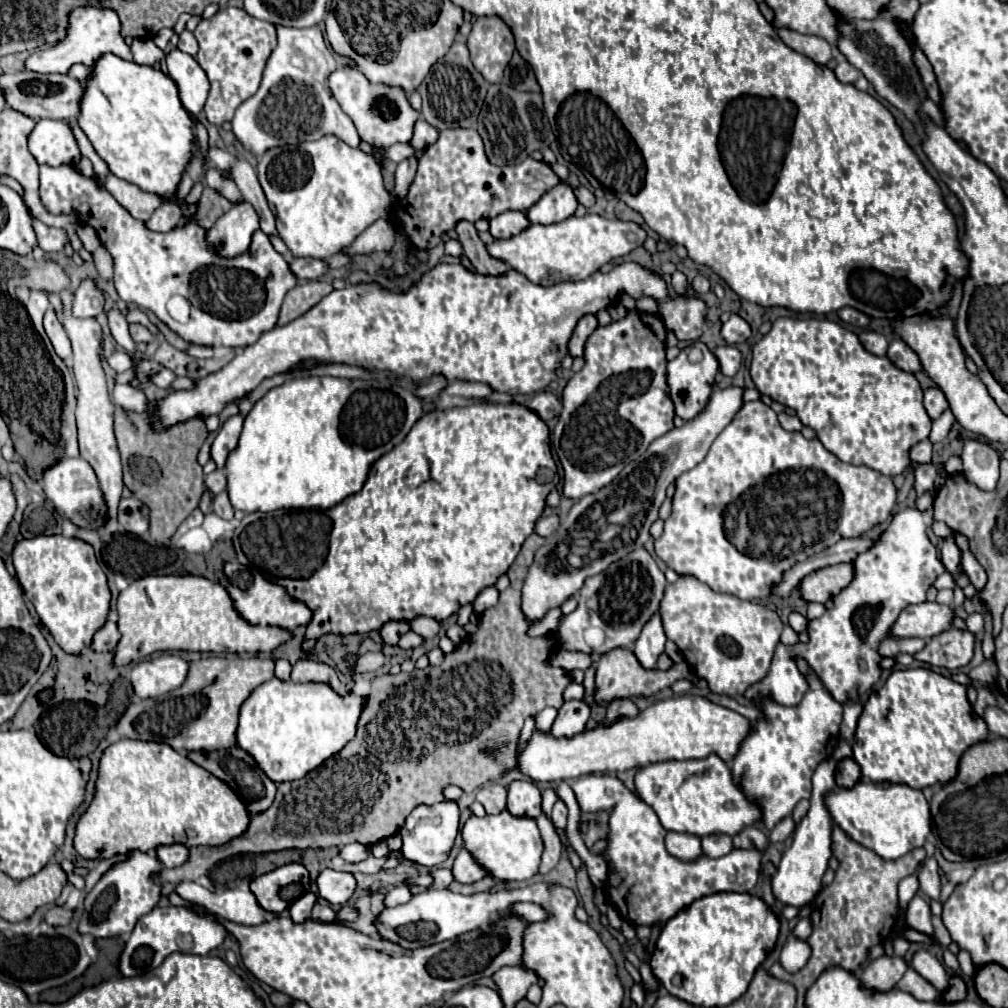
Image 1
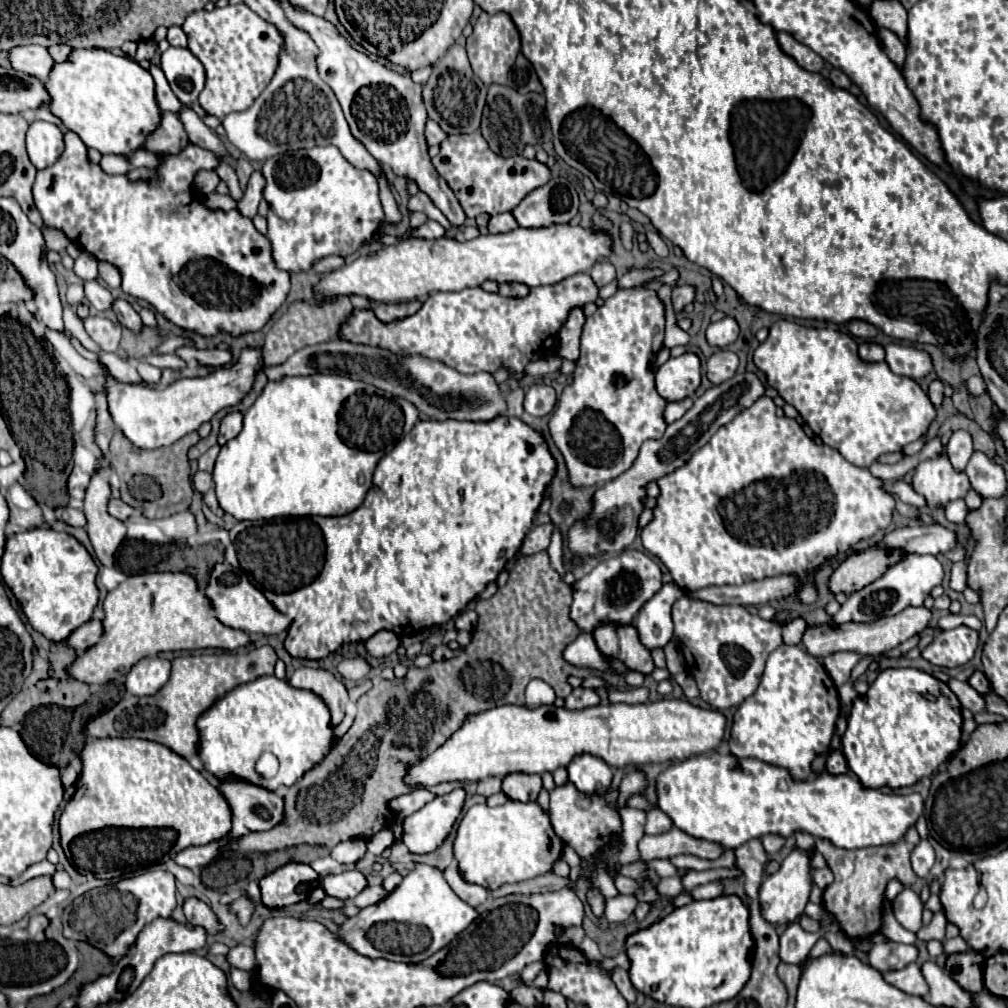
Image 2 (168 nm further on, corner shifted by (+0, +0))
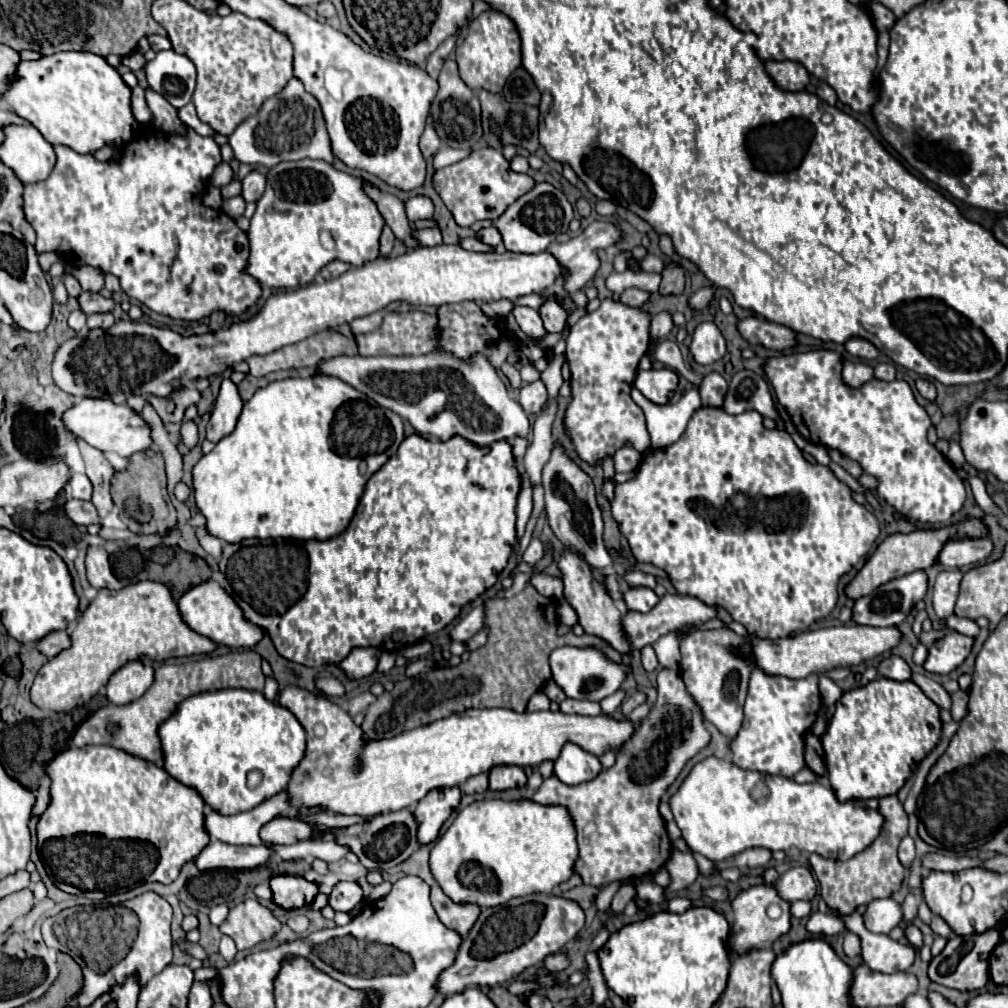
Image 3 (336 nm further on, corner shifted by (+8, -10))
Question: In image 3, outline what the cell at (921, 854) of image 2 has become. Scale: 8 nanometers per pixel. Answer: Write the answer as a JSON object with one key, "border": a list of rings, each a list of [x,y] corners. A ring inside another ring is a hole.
{"border":[[[907,834],[899,844],[899,860],[903,866],[907,866],[913,862],[913,858],[915,858],[915,846],[913,846],[913,838]]]}

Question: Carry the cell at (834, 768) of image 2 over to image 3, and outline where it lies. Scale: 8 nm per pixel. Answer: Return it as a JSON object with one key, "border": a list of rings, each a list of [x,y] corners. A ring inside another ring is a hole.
{"border":[[[809,730],[807,736],[803,736],[803,742],[805,742],[805,764],[815,774],[825,774],[825,760],[823,760],[821,740]]]}

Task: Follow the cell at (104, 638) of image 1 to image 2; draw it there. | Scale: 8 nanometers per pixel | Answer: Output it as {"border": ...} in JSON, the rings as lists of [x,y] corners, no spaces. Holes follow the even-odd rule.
{"border":[[[97,608],[95,616],[79,626],[69,638],[67,638],[67,644],[73,646],[77,650],[77,654],[83,654],[87,652],[91,646],[95,646],[95,642],[99,642],[99,638],[103,636],[103,608]]]}

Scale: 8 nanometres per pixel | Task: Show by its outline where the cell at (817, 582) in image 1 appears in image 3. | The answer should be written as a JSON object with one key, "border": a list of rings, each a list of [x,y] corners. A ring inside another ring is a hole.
{"border":[[[967,518],[967,520],[959,520],[957,524],[939,528],[939,530],[913,530],[909,534],[891,534],[887,536],[875,550],[875,554],[865,562],[865,566],[859,570],[859,574],[853,578],[853,582],[847,586],[847,596],[857,600],[861,596],[871,594],[875,588],[879,588],[881,584],[899,578],[903,574],[915,572],[915,570],[925,570],[937,564],[939,560],[939,552],[943,550],[943,544],[947,540],[965,540],[965,538],[983,538],[987,536],[987,526],[983,524],[981,518]]]}

